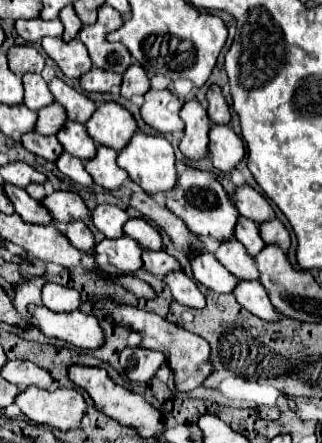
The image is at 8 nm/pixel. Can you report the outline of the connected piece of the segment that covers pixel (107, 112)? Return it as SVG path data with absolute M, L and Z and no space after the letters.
M115 102L101 104L85 126L97 144L113 148L117 152L123 150L123 146L127 146L133 134L139 130L131 112Z

